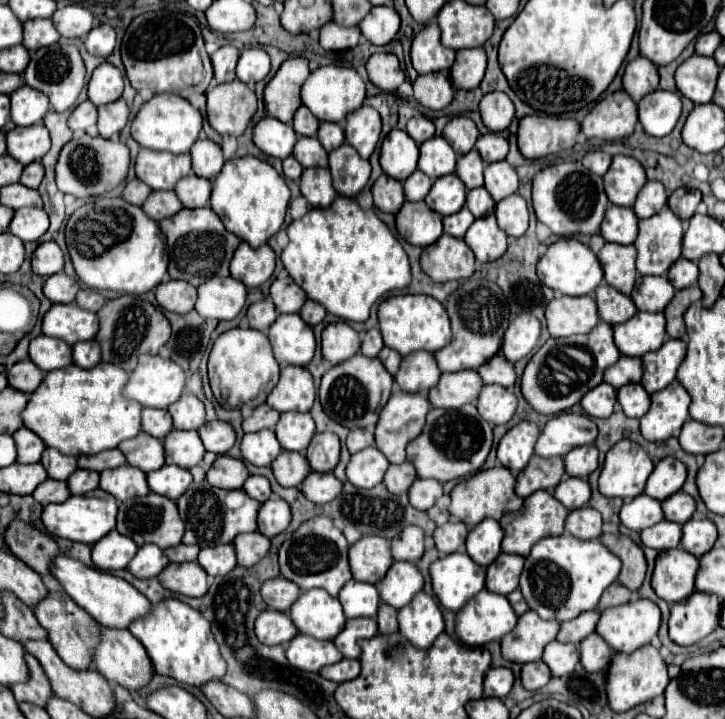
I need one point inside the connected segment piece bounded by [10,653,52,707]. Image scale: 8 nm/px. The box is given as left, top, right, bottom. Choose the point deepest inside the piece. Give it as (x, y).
(35, 689)

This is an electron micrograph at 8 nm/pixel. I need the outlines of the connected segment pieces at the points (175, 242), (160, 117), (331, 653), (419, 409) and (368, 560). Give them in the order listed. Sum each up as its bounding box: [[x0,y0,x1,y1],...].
[[160,207,240,287],[132,93,202,153],[286,633,342,673],[376,391,432,465],[350,535,394,583]]

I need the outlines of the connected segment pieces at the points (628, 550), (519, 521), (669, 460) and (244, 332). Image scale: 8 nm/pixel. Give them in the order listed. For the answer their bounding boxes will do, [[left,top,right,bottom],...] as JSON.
[[600,535,646,591],[500,491,568,557],[644,457,686,501],[208,327,280,407]]

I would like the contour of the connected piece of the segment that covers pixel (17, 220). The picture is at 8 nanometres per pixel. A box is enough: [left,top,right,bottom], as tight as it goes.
[10,207,48,243]

